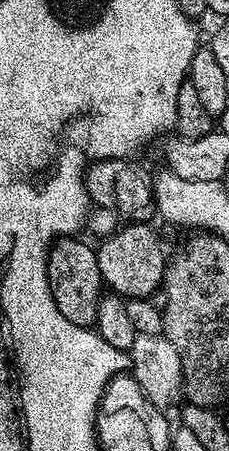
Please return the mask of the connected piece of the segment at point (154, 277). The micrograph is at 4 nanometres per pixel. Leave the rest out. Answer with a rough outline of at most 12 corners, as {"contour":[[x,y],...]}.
{"contour":[[125,223],[96,246],[101,280],[152,298],[167,252],[152,224]]}

